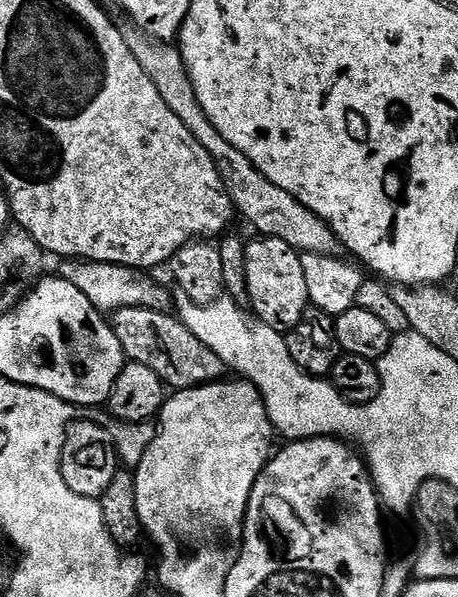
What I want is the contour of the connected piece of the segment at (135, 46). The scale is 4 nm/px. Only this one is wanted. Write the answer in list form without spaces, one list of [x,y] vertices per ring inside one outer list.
[[[137,30],[127,31],[125,38],[132,54],[136,54],[136,62],[140,62],[140,67],[144,69],[144,74],[152,78],[152,86],[156,86],[160,98],[164,98],[172,114],[184,122],[188,134],[192,134],[192,138],[196,138],[196,142],[208,150],[212,162],[216,162],[216,170],[224,182],[230,201],[234,203],[237,215],[241,219],[243,216],[255,228],[255,233],[280,238],[300,254],[319,252],[325,256],[335,255],[340,245],[333,230],[303,204],[296,202],[288,190],[280,190],[280,186],[268,182],[268,178],[264,178],[264,174],[260,174],[260,170],[256,170],[256,166],[252,166],[252,162],[248,162],[248,158],[244,158],[244,154],[240,154],[240,150],[236,150],[236,146],[232,146],[232,142],[228,142],[228,138],[224,138],[216,126],[212,126],[212,122],[208,122],[204,106],[196,102],[196,90],[192,90],[192,80],[188,78],[181,51],[173,43],[151,40],[146,33]]]

